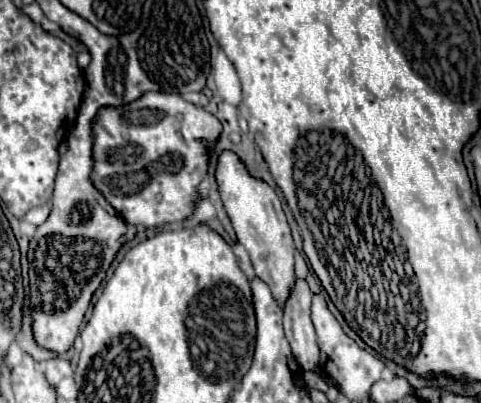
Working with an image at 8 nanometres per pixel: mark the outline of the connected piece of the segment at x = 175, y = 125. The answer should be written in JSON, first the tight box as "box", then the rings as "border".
{"box":[91,91,221,227],"border":[[[151,91],[125,107],[101,109],[93,125],[93,135],[95,167],[91,179],[127,223],[137,227],[161,227],[193,217],[201,201],[199,183],[209,171],[209,151],[221,135],[221,123],[215,115],[199,105],[187,103],[181,95]]]}

